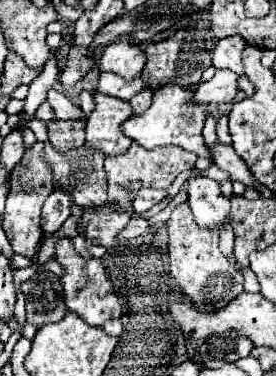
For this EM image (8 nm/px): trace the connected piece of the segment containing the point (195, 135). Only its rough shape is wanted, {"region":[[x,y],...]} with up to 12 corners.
{"region":[[164,85],[144,113],[120,125],[144,149],[178,145],[212,161],[206,107]]}

